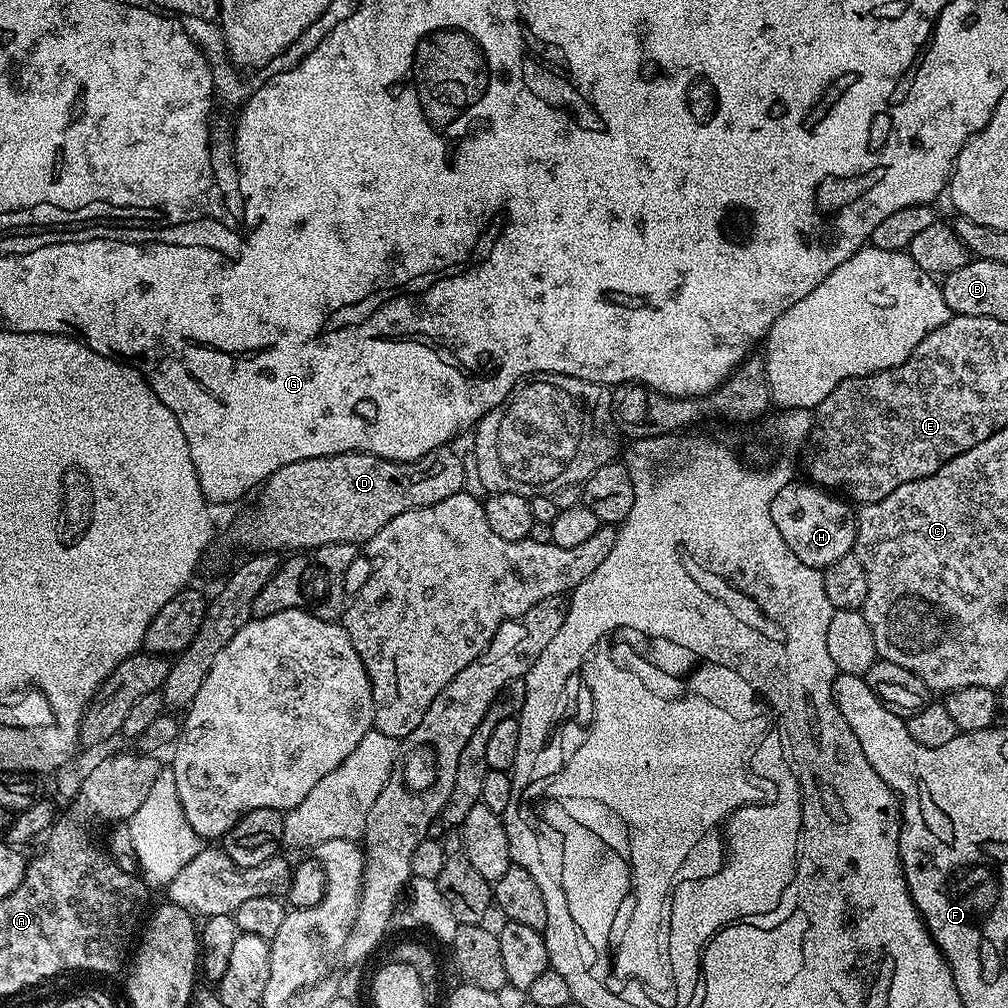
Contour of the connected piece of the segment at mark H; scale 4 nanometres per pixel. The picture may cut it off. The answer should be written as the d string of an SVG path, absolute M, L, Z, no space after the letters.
M789 482L774 494L774 502L770 502L770 518L774 518L778 534L782 534L794 555L806 562L806 566L822 570L855 549L857 513L847 499L811 482L803 483Z

